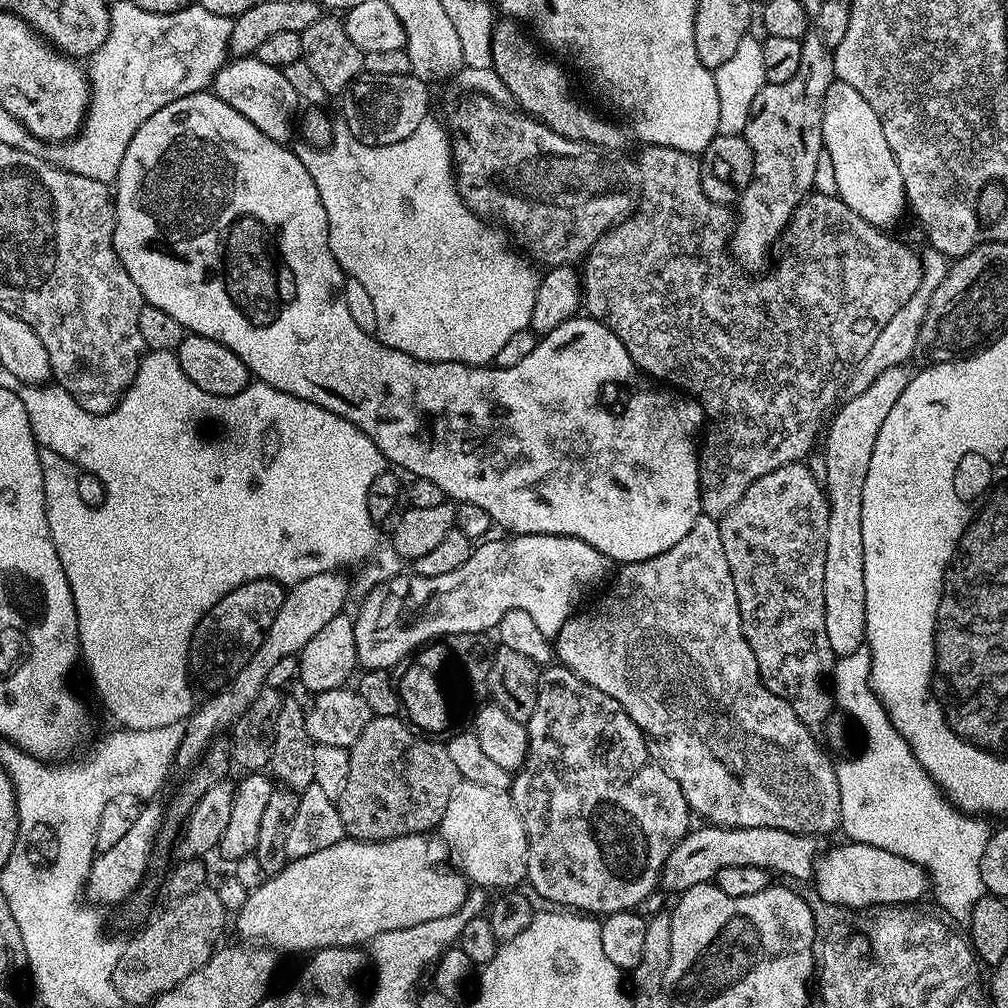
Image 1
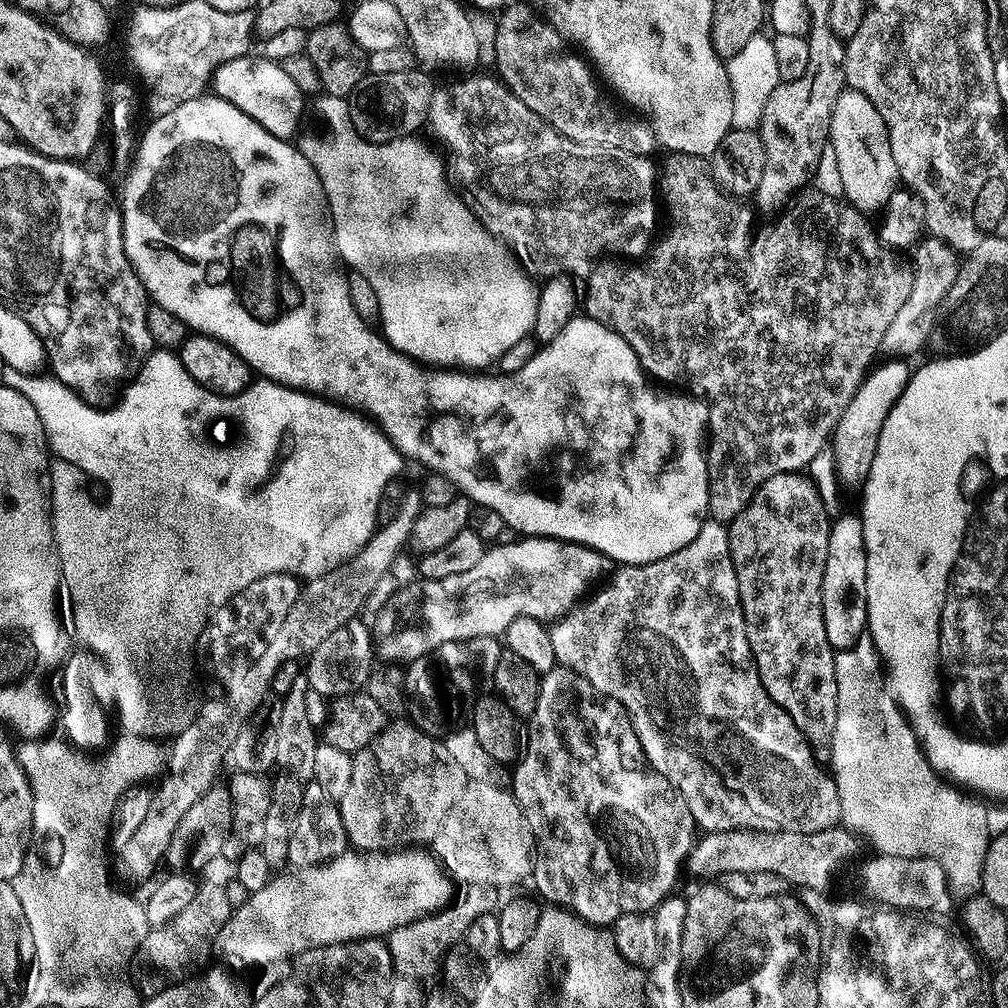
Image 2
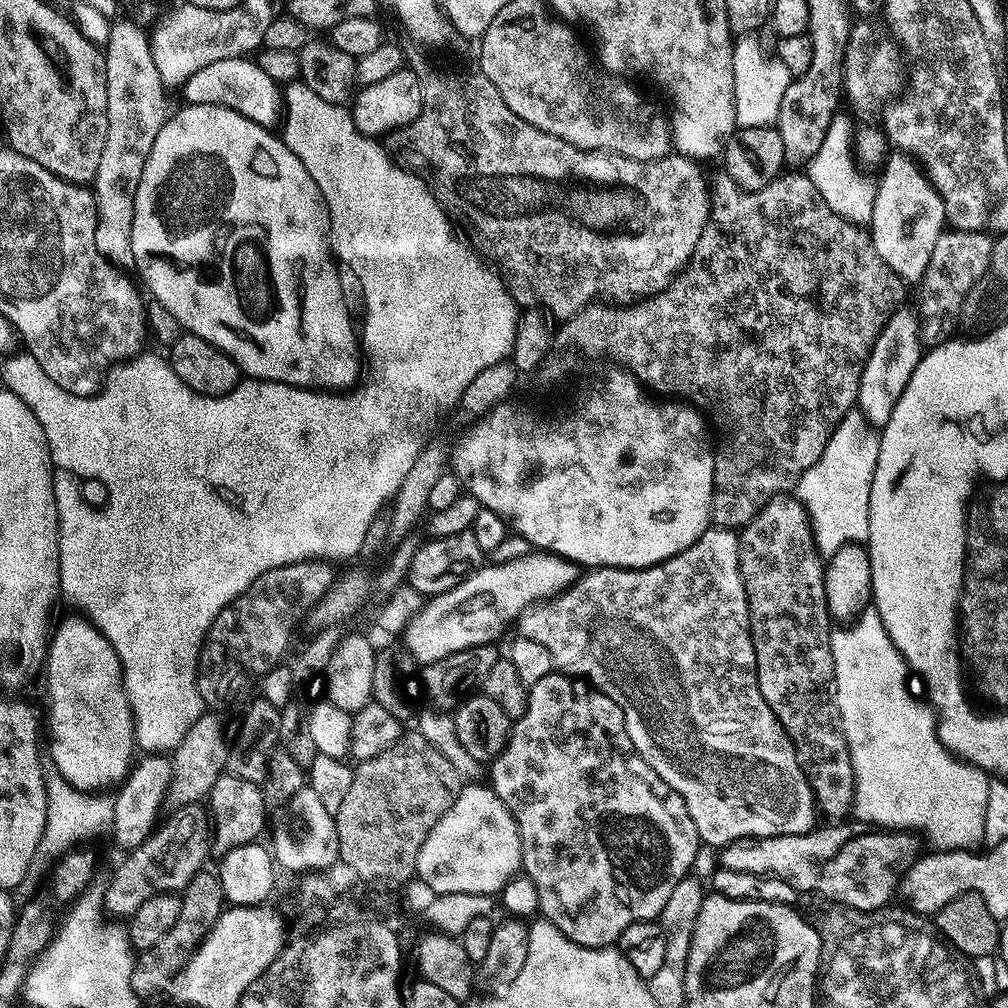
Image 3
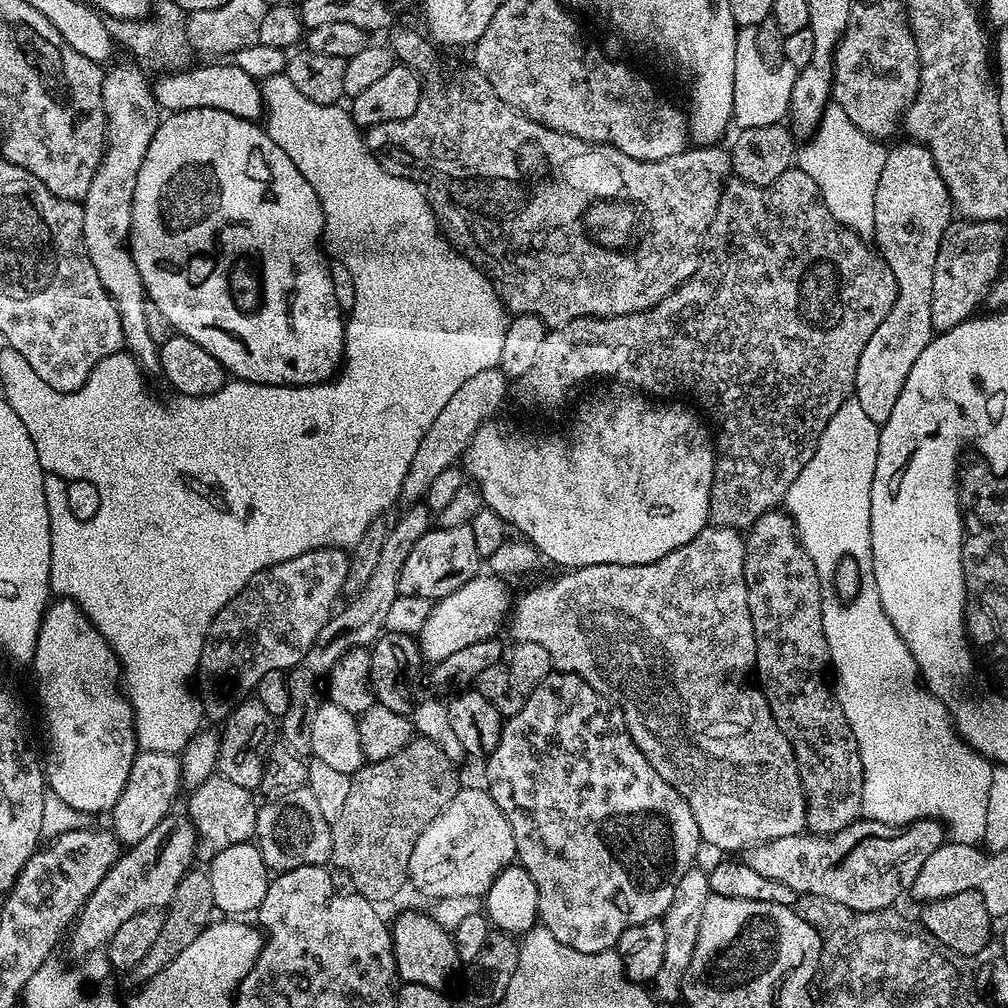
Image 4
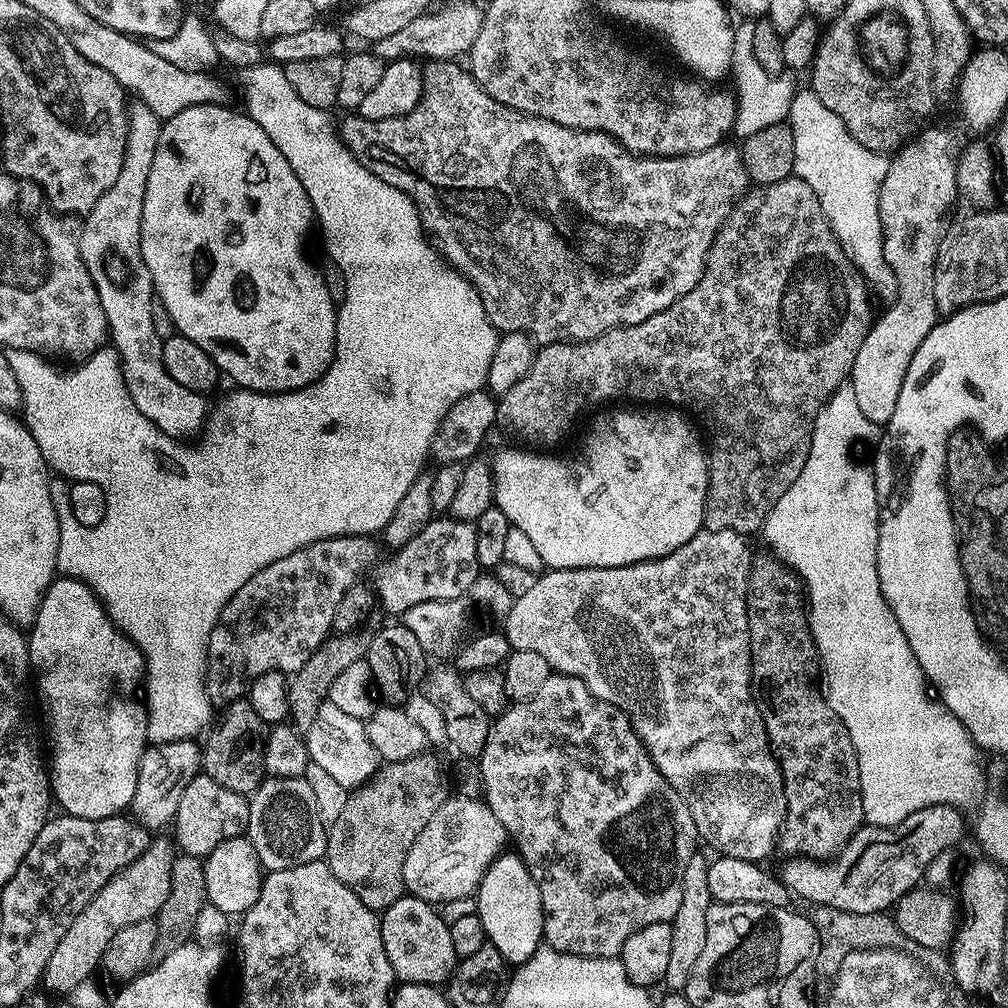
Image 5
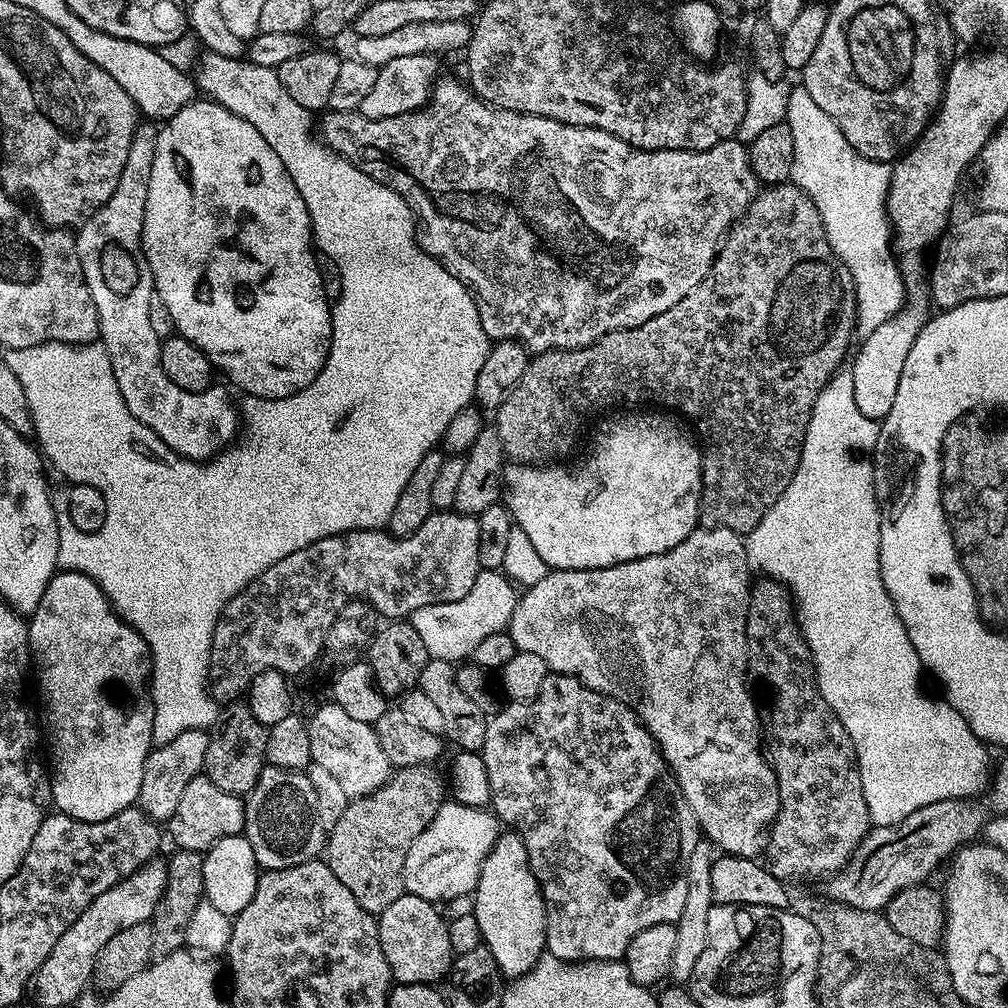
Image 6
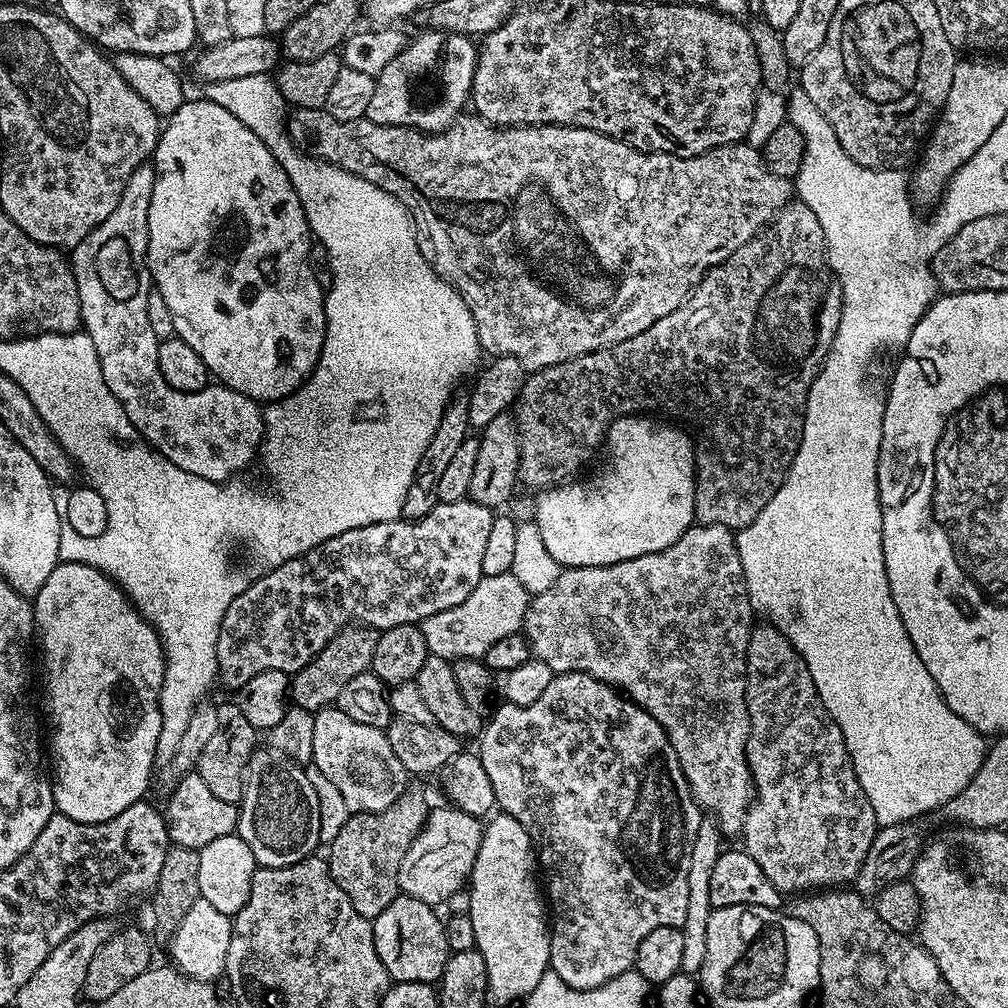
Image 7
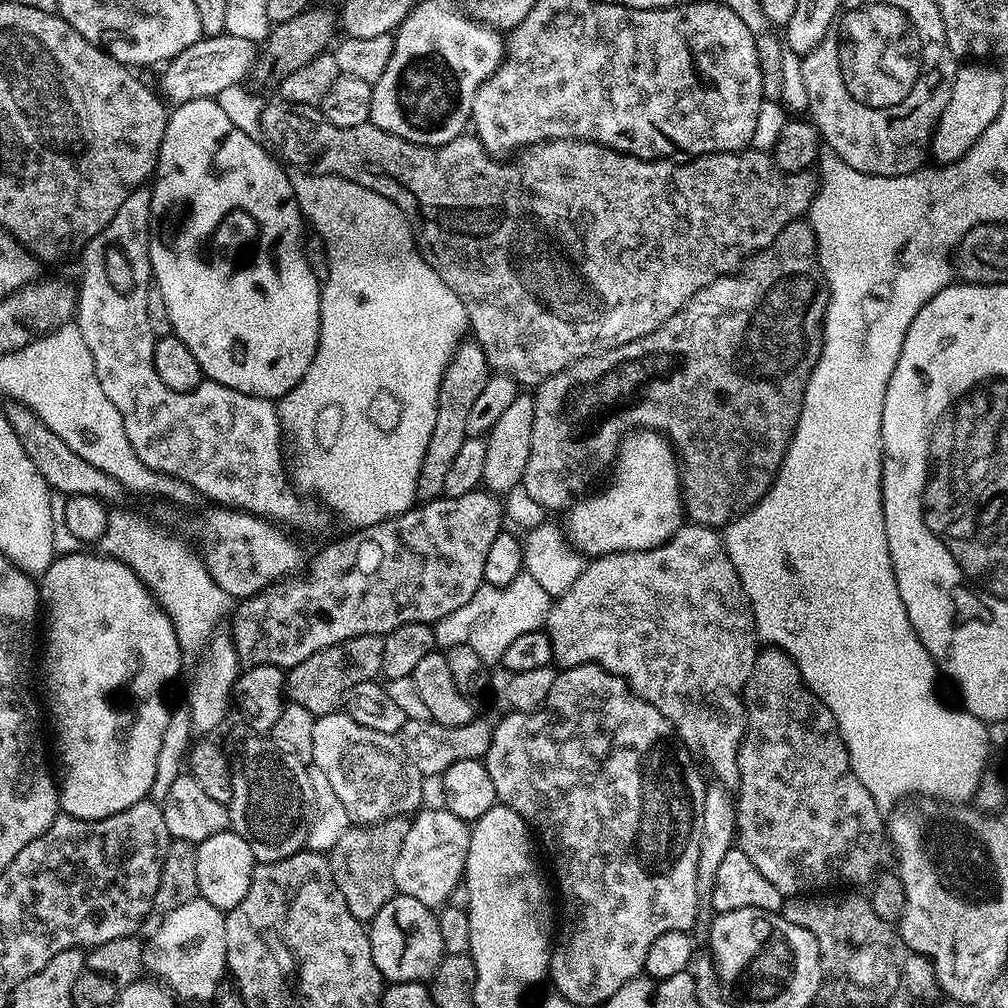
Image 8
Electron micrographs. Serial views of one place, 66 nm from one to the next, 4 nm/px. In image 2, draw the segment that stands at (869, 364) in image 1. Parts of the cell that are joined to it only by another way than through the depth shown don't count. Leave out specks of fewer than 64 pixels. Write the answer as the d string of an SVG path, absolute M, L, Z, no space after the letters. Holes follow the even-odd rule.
M929 235L921 239L915 245L916 264L911 265L912 285L910 295L906 297L906 303L902 305L902 310L898 310L894 322L890 322L890 330L886 330L886 338L883 347L889 348L889 353L899 354L908 358L911 352L916 352L932 336L932 331L936 328L936 311L949 299L952 287L956 279L962 274L962 260L958 257L957 249L954 249L944 240L937 236Z

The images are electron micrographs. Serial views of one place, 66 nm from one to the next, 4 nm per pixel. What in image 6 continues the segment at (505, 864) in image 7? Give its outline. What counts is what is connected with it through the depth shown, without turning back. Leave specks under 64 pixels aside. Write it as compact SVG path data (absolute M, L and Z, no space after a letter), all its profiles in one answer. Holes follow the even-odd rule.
M508 830L499 836L482 866L480 880L474 893L476 898L475 916L478 918L478 930L482 930L482 942L494 954L494 962L500 967L505 978L517 978L526 975L540 957L546 952L546 930L548 929L548 909L544 896L540 893L540 884L530 870L526 846L522 837Z

